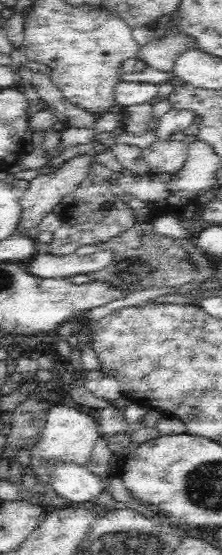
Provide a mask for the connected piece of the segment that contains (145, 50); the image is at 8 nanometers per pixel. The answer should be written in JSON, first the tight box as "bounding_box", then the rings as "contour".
{"bounding_box":[136,28,194,72],"contour":[[[166,28],[162,38],[151,40],[139,48],[136,59],[153,69],[171,72],[179,55],[184,51],[194,49],[194,41],[184,33]]]}

